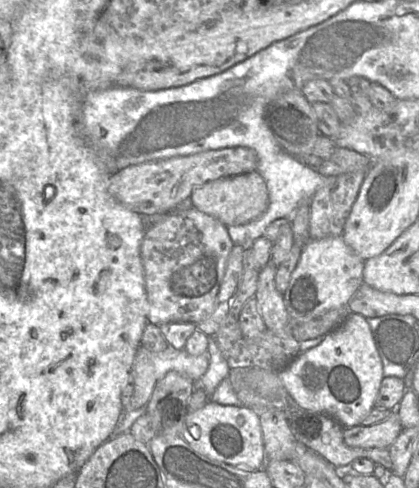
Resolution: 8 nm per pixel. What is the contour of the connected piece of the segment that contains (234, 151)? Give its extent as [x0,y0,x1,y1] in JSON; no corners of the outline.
[109,147,257,215]

